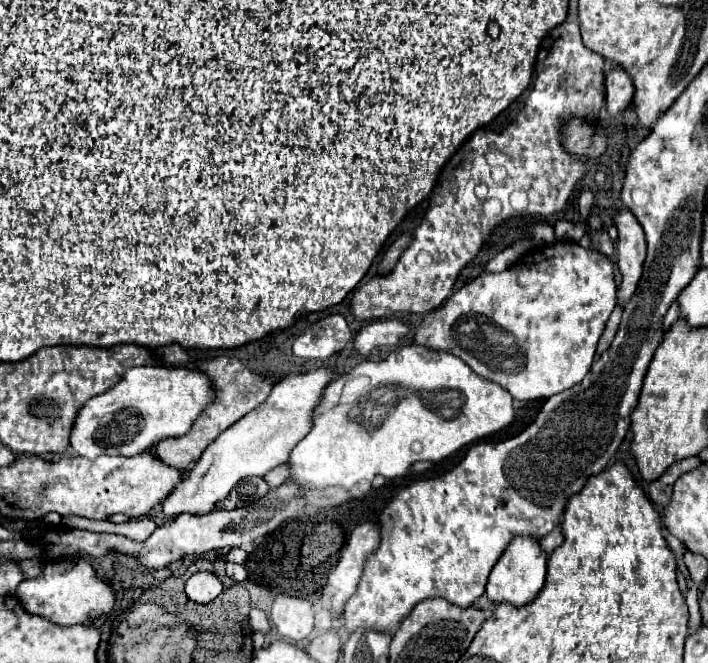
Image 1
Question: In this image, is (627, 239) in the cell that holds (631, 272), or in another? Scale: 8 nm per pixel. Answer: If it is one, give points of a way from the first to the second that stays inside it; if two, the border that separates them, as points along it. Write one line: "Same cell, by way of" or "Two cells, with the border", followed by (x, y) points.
Same cell, by way of (633, 270)

